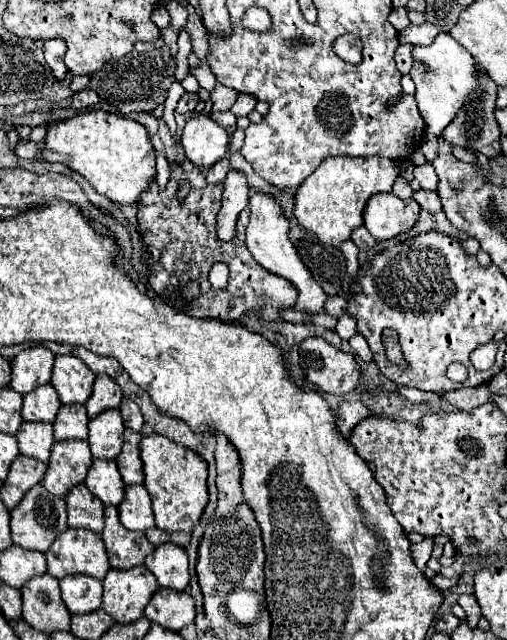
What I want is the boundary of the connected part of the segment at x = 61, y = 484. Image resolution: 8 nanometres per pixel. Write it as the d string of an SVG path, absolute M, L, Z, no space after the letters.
M66 440L52 446L46 476L42 480L44 488L58 498L64 498L76 484L86 480L90 470L92 454L86 440Z

